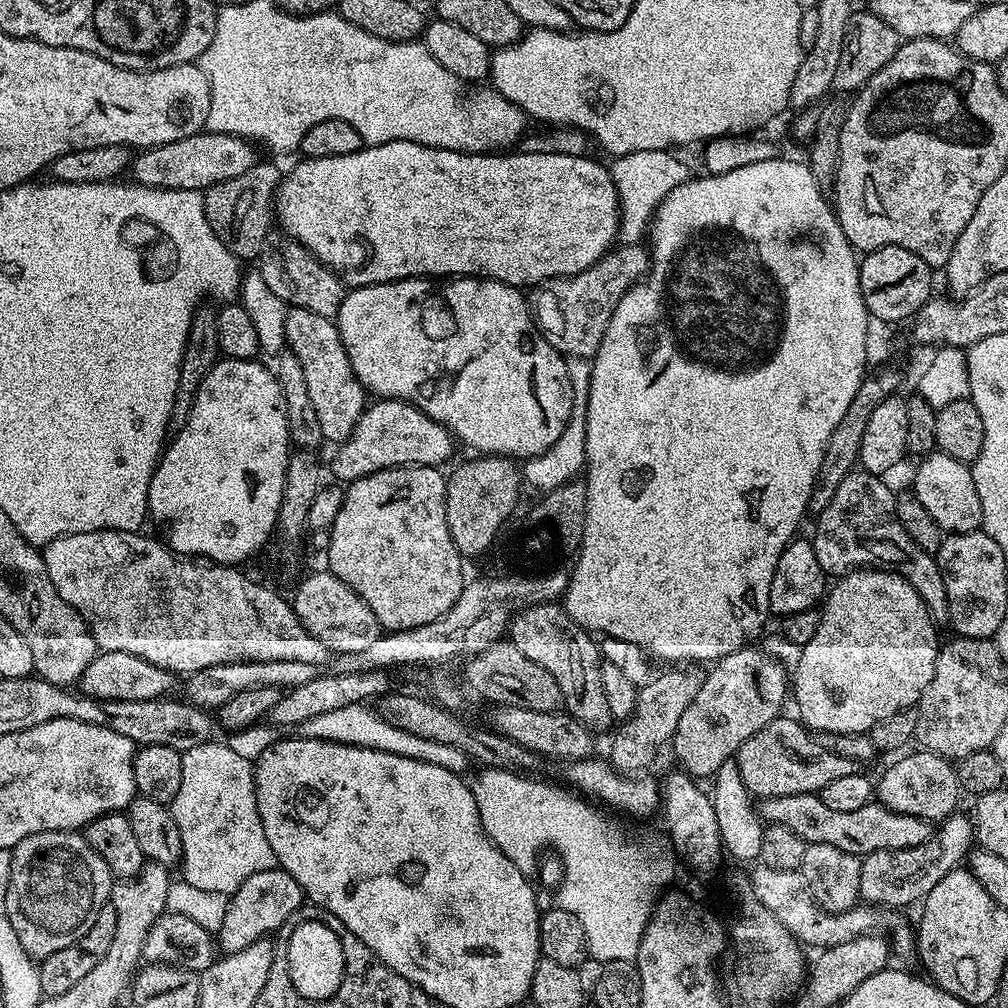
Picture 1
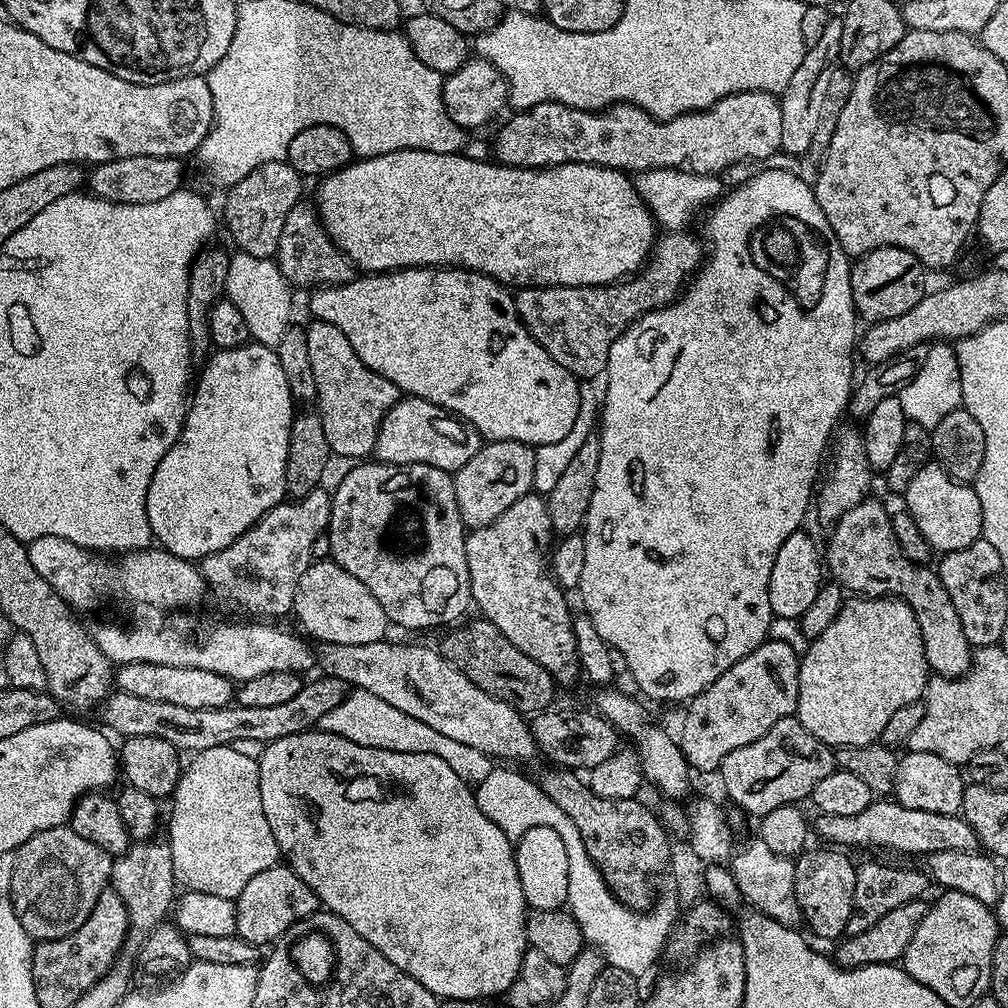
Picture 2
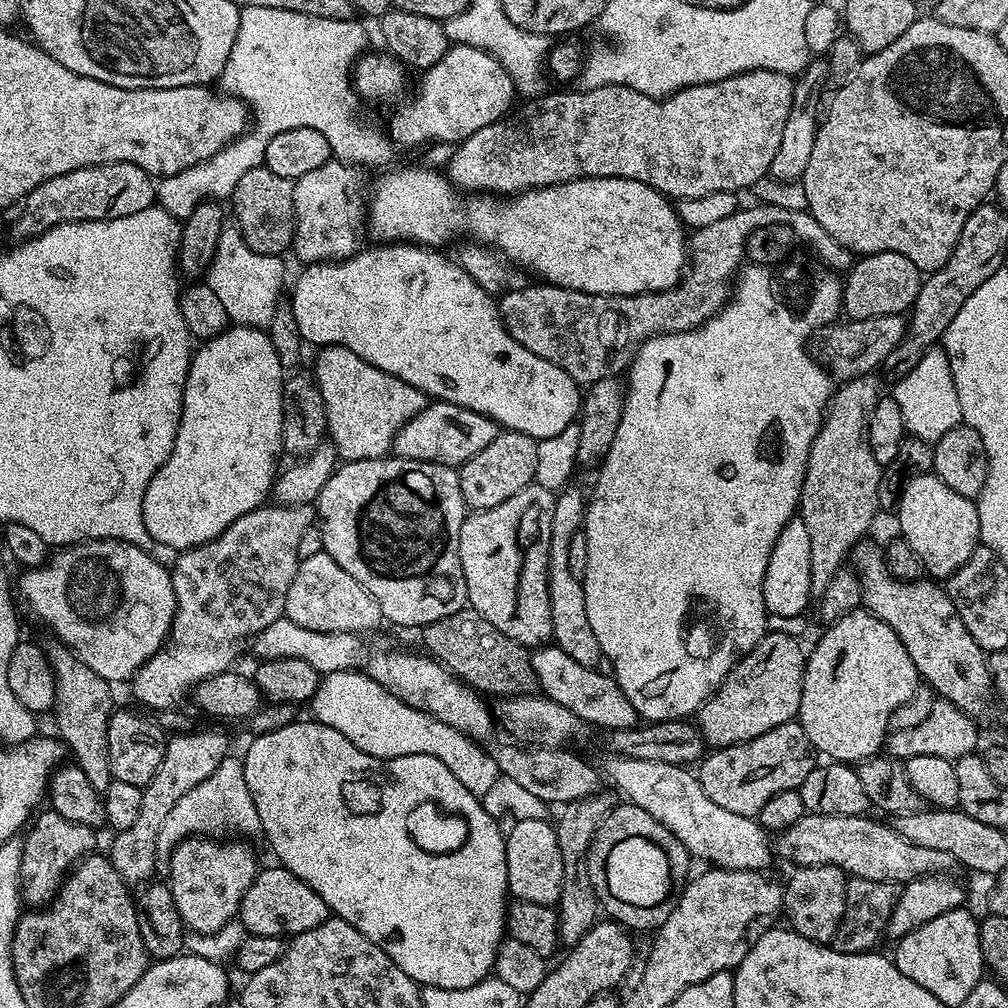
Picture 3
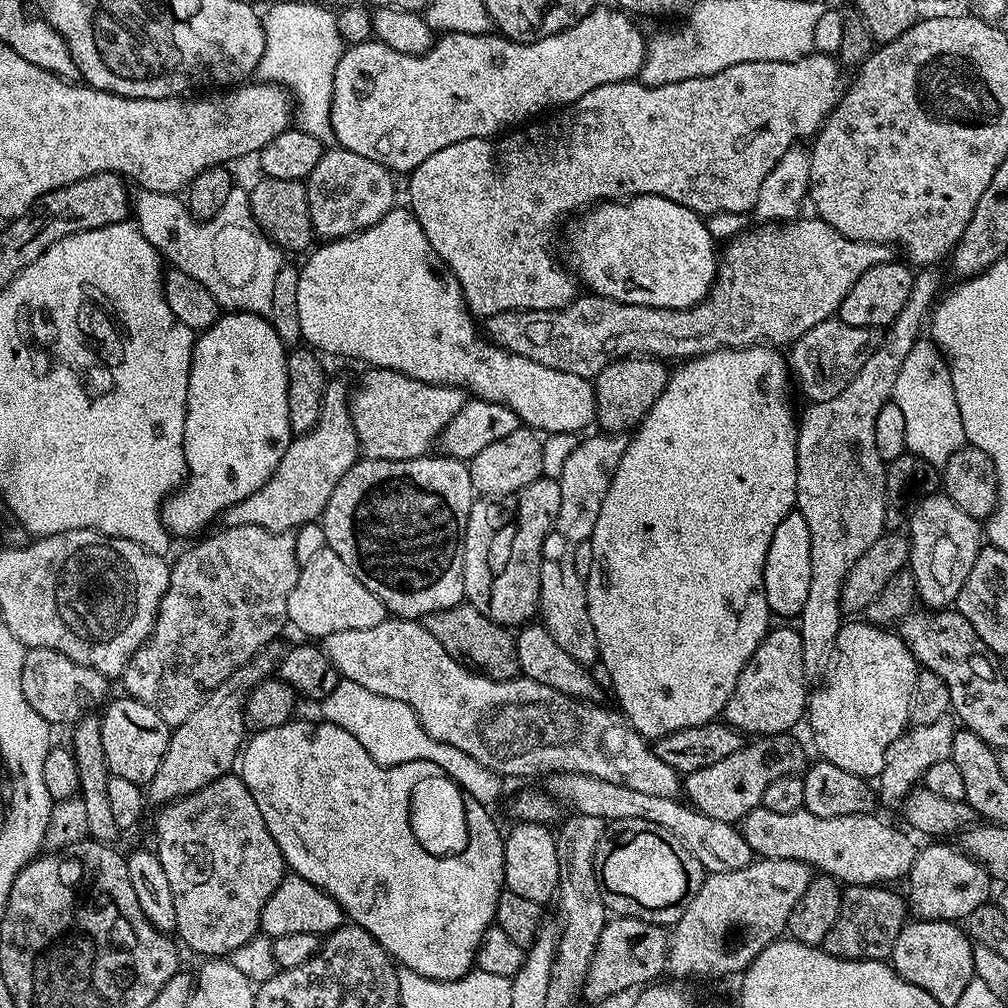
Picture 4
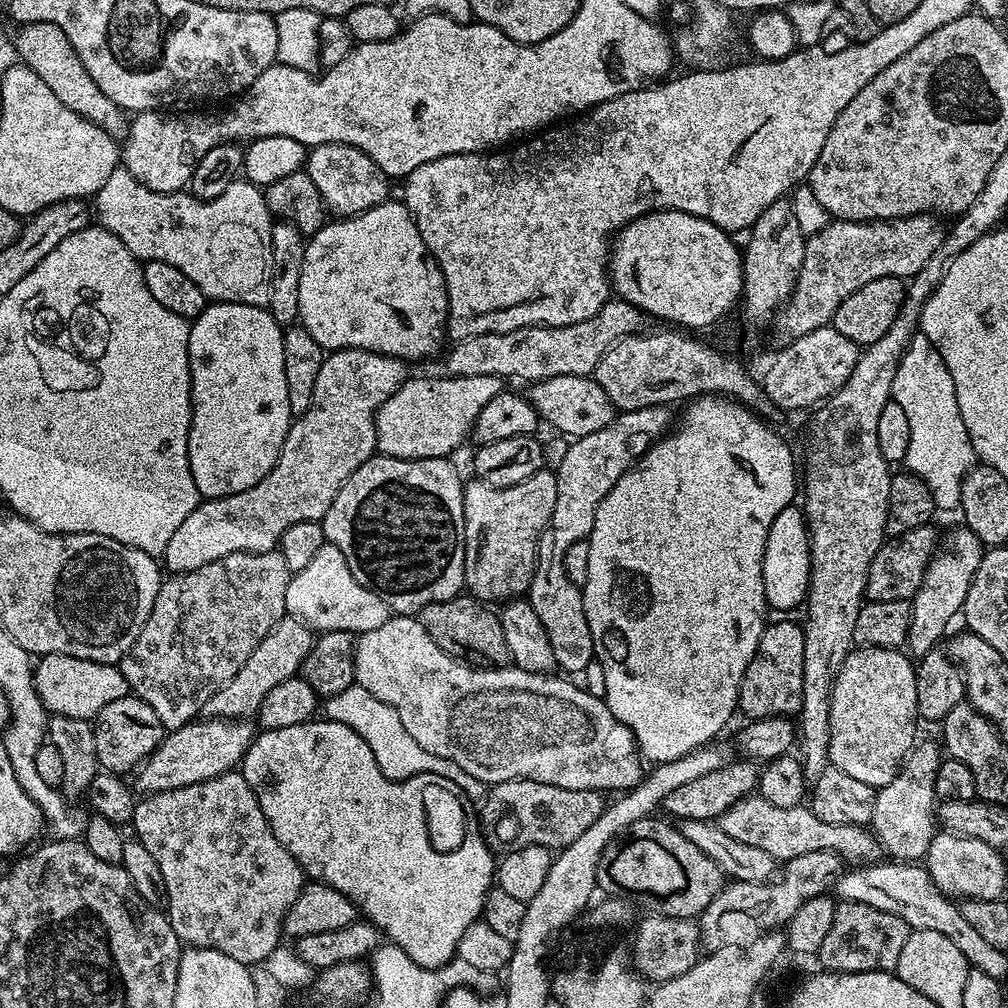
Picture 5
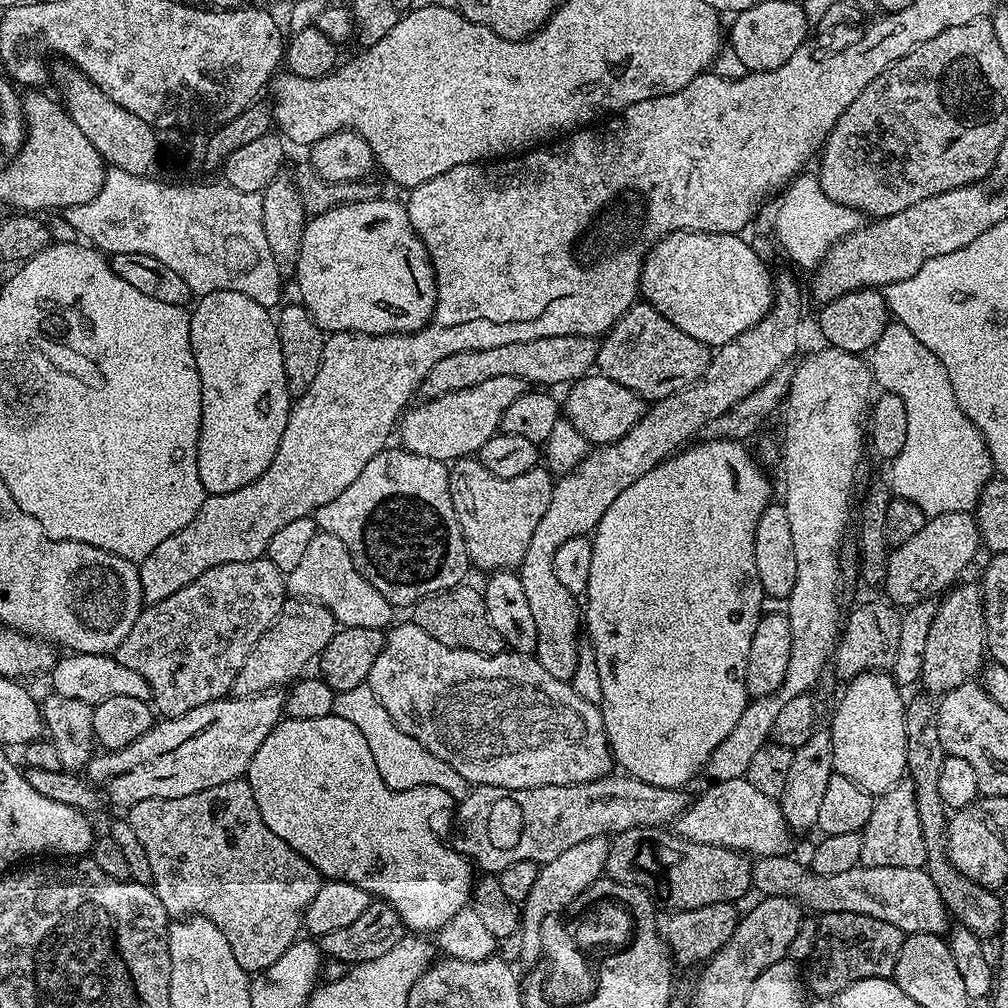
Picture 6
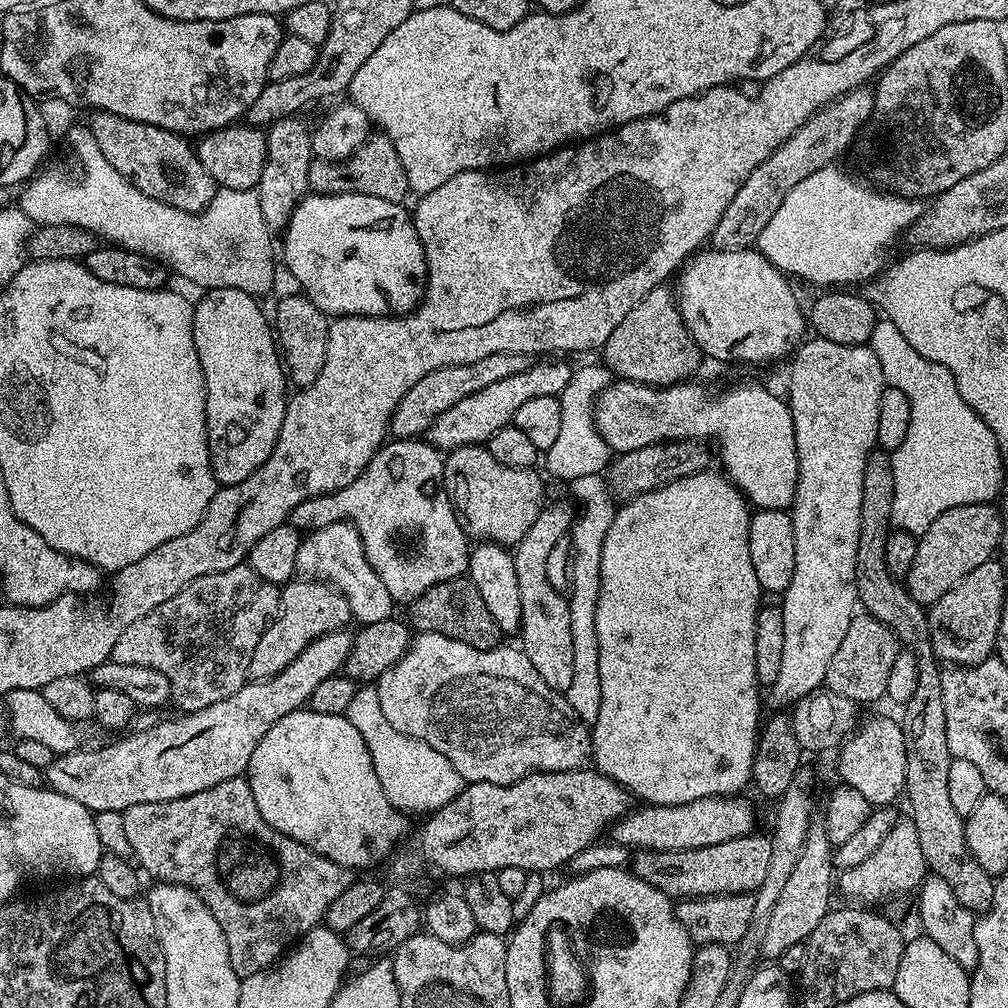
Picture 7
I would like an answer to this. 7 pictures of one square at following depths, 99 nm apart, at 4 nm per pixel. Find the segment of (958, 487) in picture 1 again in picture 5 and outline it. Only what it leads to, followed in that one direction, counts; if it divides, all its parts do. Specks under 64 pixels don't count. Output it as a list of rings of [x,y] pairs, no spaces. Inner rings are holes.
[[[957,526],[948,537],[939,541],[938,547],[932,553],[922,584],[911,598],[912,620],[908,624],[908,639],[906,648],[913,657],[925,656],[933,651],[940,639],[945,639],[944,631],[952,619],[961,615],[966,594],[970,590],[970,582],[974,570],[978,570],[978,562],[982,562],[986,548],[981,544],[978,534],[966,527]]]

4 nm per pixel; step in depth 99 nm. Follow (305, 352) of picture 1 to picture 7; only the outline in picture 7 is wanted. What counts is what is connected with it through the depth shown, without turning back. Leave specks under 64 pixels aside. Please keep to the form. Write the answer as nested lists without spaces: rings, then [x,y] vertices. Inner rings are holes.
[[[546,358],[542,364],[540,362],[529,363],[522,374],[510,374],[510,378],[502,378],[499,382],[494,382],[490,386],[485,386],[483,390],[469,394],[458,402],[458,406],[450,406],[446,414],[442,414],[428,429],[426,436],[435,448],[441,450],[451,450],[470,446],[471,444],[487,445],[488,439],[498,430],[502,430],[507,424],[512,423],[514,414],[518,414],[518,409],[526,402],[531,402],[534,398],[550,398],[559,396],[562,390],[570,382],[574,368],[568,365],[564,358]]]

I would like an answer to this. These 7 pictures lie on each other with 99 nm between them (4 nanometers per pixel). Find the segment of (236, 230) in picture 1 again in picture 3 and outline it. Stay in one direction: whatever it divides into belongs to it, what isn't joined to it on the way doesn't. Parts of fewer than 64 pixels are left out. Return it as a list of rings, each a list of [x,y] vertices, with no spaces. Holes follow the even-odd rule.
[[[263,166],[246,170],[232,191],[230,212],[236,215],[234,224],[244,241],[258,254],[283,257],[284,251],[287,253],[291,249],[296,229],[293,181],[281,178],[274,170]]]

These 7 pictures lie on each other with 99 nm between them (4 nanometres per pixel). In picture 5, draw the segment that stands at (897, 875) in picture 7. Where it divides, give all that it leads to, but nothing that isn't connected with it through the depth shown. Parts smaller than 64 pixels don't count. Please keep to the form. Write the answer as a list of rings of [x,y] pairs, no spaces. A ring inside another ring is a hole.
[[[921,739],[905,756],[900,767],[896,769],[894,778],[876,793],[874,802],[874,818],[870,831],[880,843],[881,849],[888,852],[896,862],[920,862],[928,853],[928,847],[933,836],[938,831],[934,819],[934,809],[937,807],[934,778],[938,774],[938,766],[942,759],[942,748],[939,743]]]

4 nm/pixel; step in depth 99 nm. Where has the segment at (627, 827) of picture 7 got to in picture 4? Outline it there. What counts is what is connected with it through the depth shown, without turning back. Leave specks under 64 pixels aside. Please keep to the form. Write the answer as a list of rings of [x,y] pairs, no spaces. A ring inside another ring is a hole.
[[[761,806],[744,815],[739,830],[757,857],[797,860],[844,886],[888,886],[893,883],[891,880],[903,881],[907,877],[914,866],[918,844],[911,840],[913,837],[903,827],[895,828],[878,817],[876,814],[850,814],[842,818],[818,818],[818,814],[803,810],[774,814],[774,810]]]

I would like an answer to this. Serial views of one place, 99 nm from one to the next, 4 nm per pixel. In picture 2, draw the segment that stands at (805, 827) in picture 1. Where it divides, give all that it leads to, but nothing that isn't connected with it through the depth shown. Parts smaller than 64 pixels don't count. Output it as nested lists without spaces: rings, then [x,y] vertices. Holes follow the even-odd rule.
[[[894,798],[873,799],[866,810],[858,814],[849,814],[838,818],[838,814],[817,815],[814,820],[814,832],[821,836],[821,841],[832,846],[857,844],[860,848],[885,848],[888,852],[902,852],[906,856],[929,856],[938,850],[977,851],[978,841],[974,830],[968,825],[963,815],[933,814],[930,810],[910,810]]]

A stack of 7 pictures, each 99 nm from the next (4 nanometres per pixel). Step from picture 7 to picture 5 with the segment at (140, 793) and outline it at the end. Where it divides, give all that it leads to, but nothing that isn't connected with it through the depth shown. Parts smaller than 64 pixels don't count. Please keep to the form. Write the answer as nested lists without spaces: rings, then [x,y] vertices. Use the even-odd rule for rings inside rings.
[[[197,718],[186,726],[171,729],[135,773],[135,787],[144,794],[165,792],[233,771],[254,739],[254,731],[248,724],[251,723],[244,718]]]

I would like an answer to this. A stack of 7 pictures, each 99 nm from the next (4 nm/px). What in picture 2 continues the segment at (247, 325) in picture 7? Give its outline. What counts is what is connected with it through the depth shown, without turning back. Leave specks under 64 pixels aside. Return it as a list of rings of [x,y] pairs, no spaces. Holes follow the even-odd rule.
[[[255,342],[237,344],[213,351],[203,361],[203,364],[204,369],[201,370],[200,377],[197,380],[195,377],[194,387],[190,392],[190,403],[187,405],[184,414],[184,426],[180,430],[180,436],[176,443],[172,445],[171,450],[162,458],[162,462],[158,462],[158,466],[148,483],[148,492],[144,495],[146,518],[150,524],[155,543],[163,548],[165,552],[193,562],[199,562],[204,557],[228,546],[234,538],[238,538],[243,534],[258,518],[262,518],[262,514],[266,514],[275,504],[279,504],[285,499],[284,471],[286,470],[288,430],[294,415],[292,391],[286,382],[286,374],[282,374],[282,362],[278,362],[275,347]]]

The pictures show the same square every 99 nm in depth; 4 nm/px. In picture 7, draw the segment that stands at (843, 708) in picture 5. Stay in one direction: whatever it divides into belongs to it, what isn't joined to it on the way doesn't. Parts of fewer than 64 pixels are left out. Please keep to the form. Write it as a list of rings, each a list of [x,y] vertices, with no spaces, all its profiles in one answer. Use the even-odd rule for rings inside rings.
[[[876,716],[873,720],[868,720],[859,725],[858,731],[849,736],[847,740],[844,741],[842,747],[839,749],[838,755],[840,755],[840,777],[839,779],[845,784],[849,784],[854,790],[858,790],[865,796],[866,802],[870,802],[874,806],[892,806],[897,802],[896,799],[901,799],[904,783],[906,782],[906,746],[904,745],[904,730],[899,723],[896,724],[892,720],[887,720],[884,716]]]

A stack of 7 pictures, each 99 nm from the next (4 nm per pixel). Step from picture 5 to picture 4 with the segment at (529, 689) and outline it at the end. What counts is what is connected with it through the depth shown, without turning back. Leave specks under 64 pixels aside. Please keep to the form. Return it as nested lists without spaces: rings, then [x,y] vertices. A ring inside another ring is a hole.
[[[385,618],[382,622],[378,622],[378,626],[370,626],[366,630],[338,630],[338,634],[323,637],[322,647],[324,653],[330,658],[330,662],[334,662],[336,671],[343,679],[358,682],[358,686],[366,686],[366,690],[374,690],[374,694],[382,694],[386,698],[398,698],[402,702],[406,702],[406,706],[410,706],[410,710],[414,710],[414,714],[418,714],[418,722],[422,722],[422,726],[426,730],[426,734],[430,734],[430,738],[434,738],[438,742],[452,744],[458,750],[462,750],[462,754],[470,754],[470,758],[474,758],[474,762],[482,762],[482,766],[494,770],[499,776],[505,778],[511,778],[511,776],[543,778],[554,772],[577,772],[594,778],[602,778],[602,782],[618,782],[618,786],[630,786],[630,790],[638,790],[642,794],[658,794],[658,798],[679,797],[681,795],[681,773],[666,766],[666,762],[662,762],[662,758],[658,758],[653,745],[645,737],[639,736],[631,724],[622,718],[619,711],[613,710],[611,712],[608,708],[599,708],[601,706],[599,703],[575,700],[566,694],[558,694],[558,690],[550,690],[550,686],[542,686],[542,682],[523,678],[491,680],[488,676],[473,672],[472,669],[459,664],[454,658],[450,658],[450,654],[446,654],[446,650],[442,650],[438,638],[434,638],[434,634],[430,634],[430,630],[426,630],[420,620]]]

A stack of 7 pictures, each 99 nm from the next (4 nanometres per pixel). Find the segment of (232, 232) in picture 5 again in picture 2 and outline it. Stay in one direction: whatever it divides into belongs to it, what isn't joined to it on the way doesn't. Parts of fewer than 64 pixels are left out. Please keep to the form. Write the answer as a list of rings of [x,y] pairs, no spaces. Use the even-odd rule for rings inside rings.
[[[237,251],[235,255],[229,255],[226,260],[226,267],[222,277],[224,284],[223,295],[234,306],[234,310],[238,310],[238,314],[242,316],[242,322],[246,324],[249,337],[255,343],[275,346],[280,340],[280,335],[290,327],[291,320],[288,319],[292,316],[293,289],[290,287],[288,279],[280,273],[280,268],[276,265],[275,259],[254,258],[250,254],[241,251]]]

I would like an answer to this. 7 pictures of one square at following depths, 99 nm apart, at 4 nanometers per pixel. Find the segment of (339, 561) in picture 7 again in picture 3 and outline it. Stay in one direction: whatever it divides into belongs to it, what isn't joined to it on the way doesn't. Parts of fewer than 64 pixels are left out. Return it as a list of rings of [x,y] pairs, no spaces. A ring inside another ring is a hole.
[[[327,552],[314,554],[314,558],[306,558],[300,561],[298,570],[294,574],[294,582],[290,582],[290,590],[286,594],[286,606],[284,607],[284,616],[289,620],[298,622],[298,626],[306,626],[306,630],[318,630],[319,632],[354,632],[365,634],[371,628],[376,628],[382,624],[380,607],[378,602],[362,585],[354,582],[334,558],[330,558]]]

